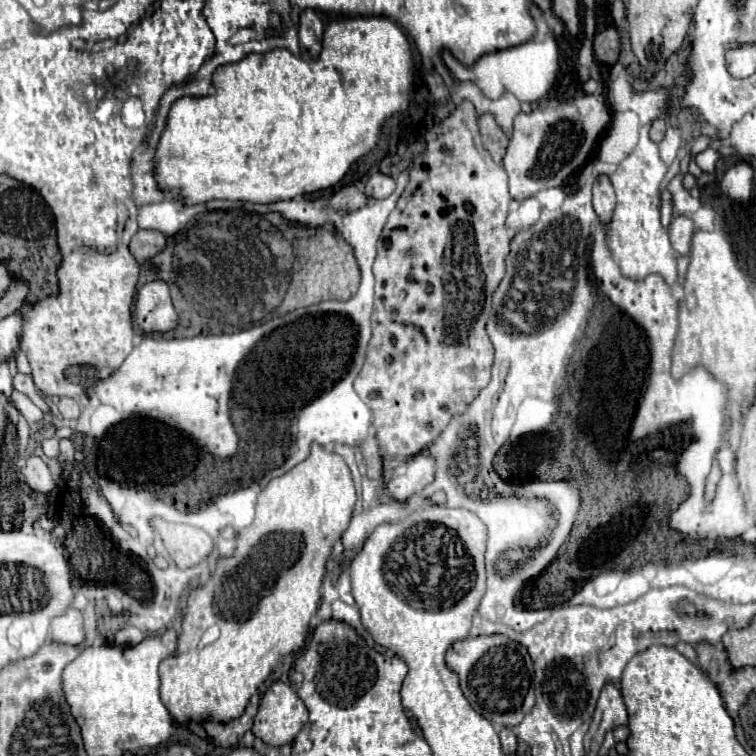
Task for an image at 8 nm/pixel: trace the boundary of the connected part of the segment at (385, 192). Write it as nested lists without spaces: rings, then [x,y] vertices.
[[[374,172],[366,182],[366,194],[372,198],[386,198],[394,192],[394,188],[396,188],[396,180],[382,172]]]

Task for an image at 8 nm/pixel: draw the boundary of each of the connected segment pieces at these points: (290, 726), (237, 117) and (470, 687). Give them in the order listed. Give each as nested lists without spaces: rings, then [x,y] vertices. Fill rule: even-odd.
[[[274,682],[262,696],[252,732],[270,746],[290,744],[308,720],[308,710],[294,688]]]
[[[356,16],[337,17],[334,22],[324,30],[324,40],[322,40],[322,52],[316,60],[304,60],[294,56],[292,52],[284,48],[276,48],[266,54],[248,54],[240,62],[226,64],[216,68],[212,74],[212,86],[214,94],[208,96],[184,96],[176,102],[172,102],[168,110],[168,120],[166,128],[160,136],[156,154],[154,154],[154,176],[158,182],[158,188],[162,192],[176,192],[184,204],[204,204],[208,200],[242,200],[242,202],[254,202],[254,204],[270,204],[276,200],[292,200],[296,196],[304,196],[310,192],[326,190],[340,182],[348,168],[368,154],[382,130],[382,122],[390,118],[396,112],[404,112],[408,108],[410,100],[410,82],[412,82],[412,52],[410,52],[410,42],[406,34],[385,16]]]
[[[478,636],[456,642],[446,654],[448,666],[460,676],[460,686],[470,706],[494,724],[516,726],[534,706],[532,660],[526,648],[506,636]]]

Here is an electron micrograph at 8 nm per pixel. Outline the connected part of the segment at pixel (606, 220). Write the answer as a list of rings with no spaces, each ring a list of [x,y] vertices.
[[[600,176],[600,178],[594,182],[592,206],[594,206],[600,222],[602,222],[602,224],[610,224],[612,212],[614,212],[614,206],[616,206],[616,196],[614,196],[614,188],[612,188],[608,176]]]

